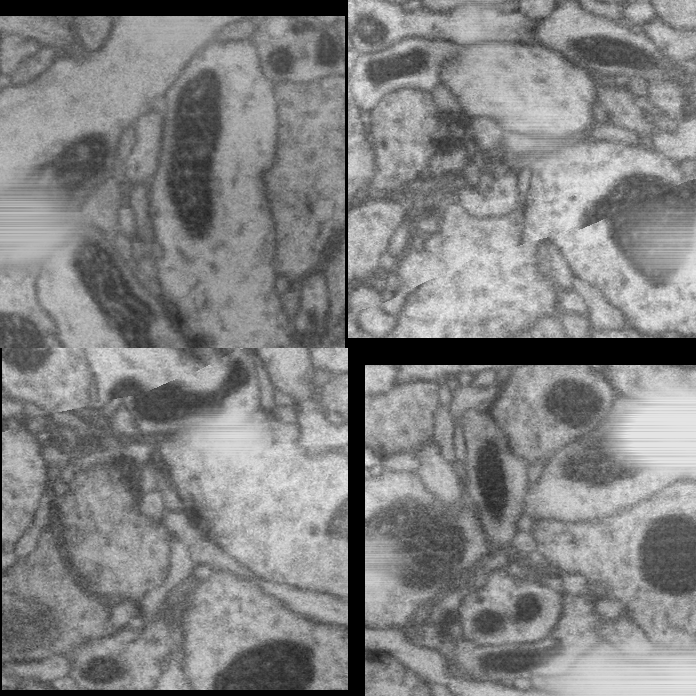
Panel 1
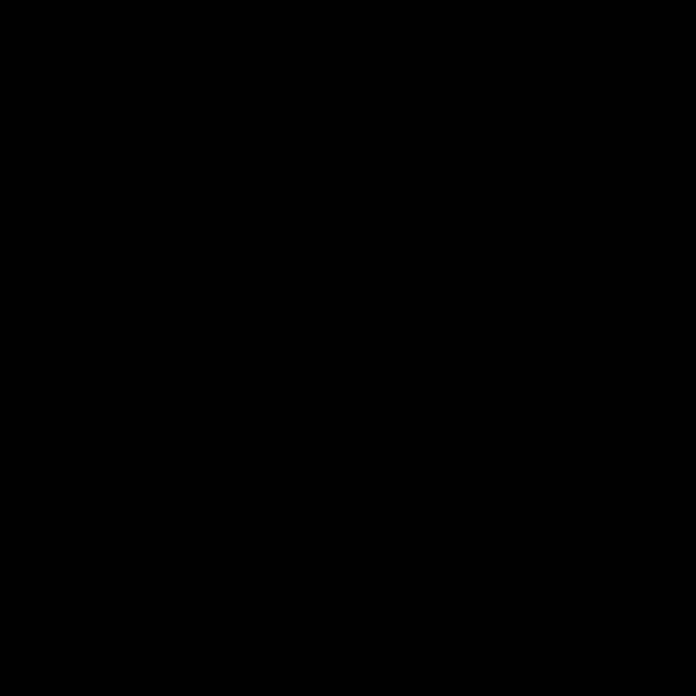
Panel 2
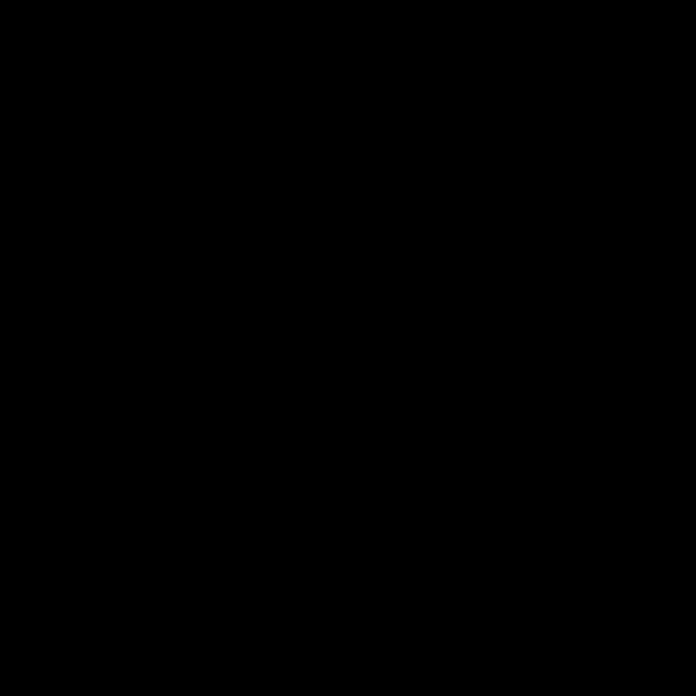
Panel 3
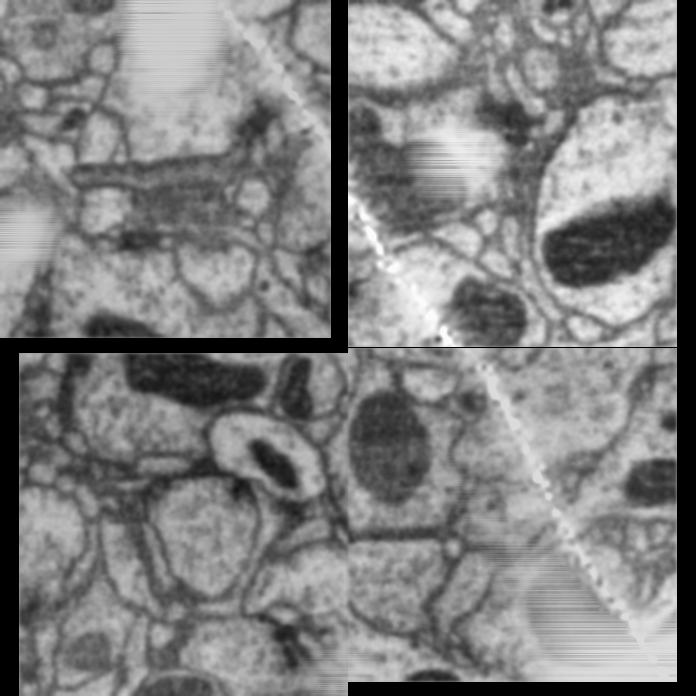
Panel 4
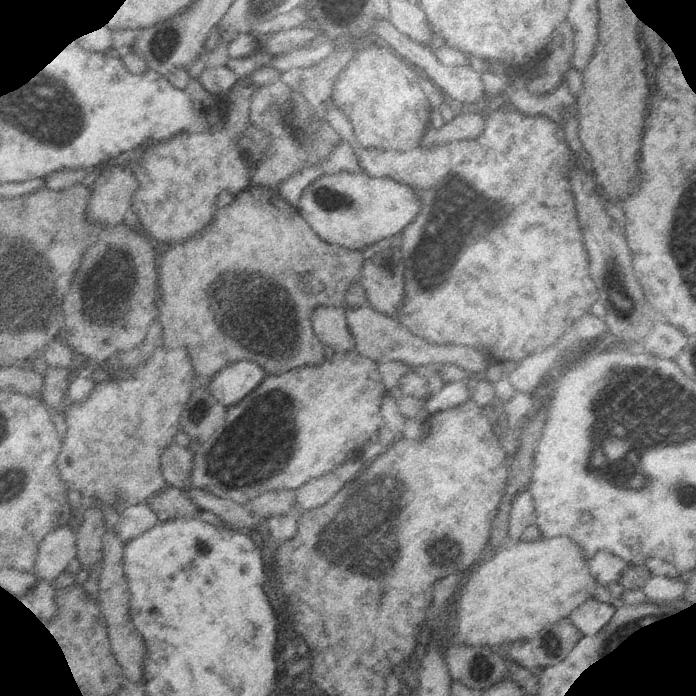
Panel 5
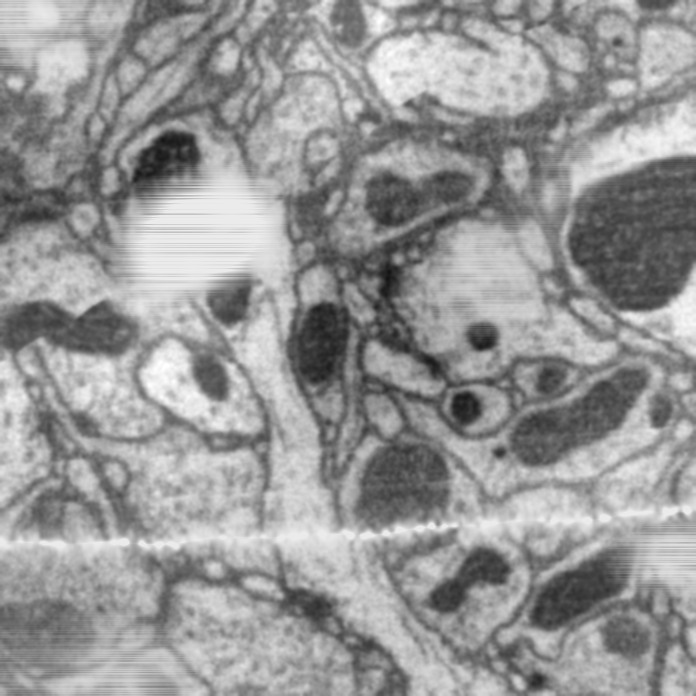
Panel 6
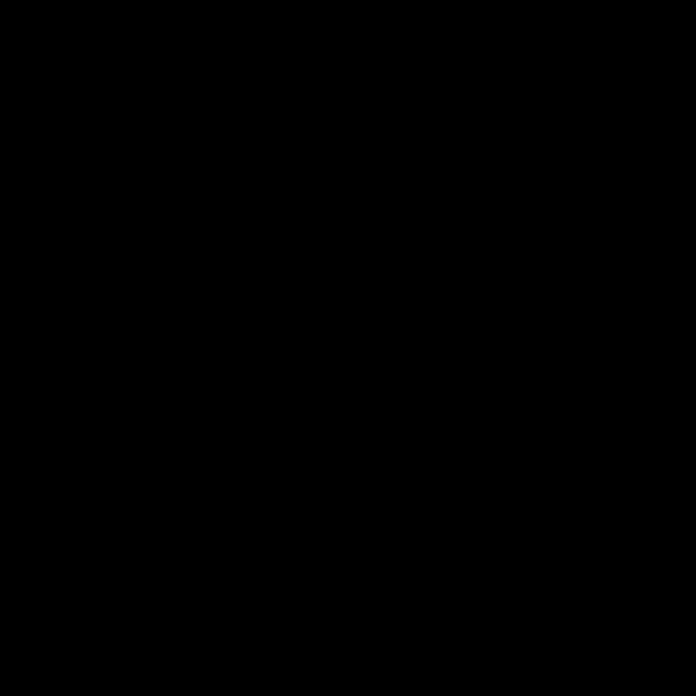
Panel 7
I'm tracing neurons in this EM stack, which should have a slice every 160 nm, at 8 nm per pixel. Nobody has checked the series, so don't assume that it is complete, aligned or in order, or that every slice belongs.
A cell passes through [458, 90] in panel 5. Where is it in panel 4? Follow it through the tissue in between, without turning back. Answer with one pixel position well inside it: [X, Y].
[134, 661]

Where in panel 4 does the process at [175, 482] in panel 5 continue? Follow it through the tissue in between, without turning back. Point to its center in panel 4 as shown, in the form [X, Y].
[517, 353]

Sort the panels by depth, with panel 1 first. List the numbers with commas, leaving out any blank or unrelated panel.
1, 6, 4, 5

